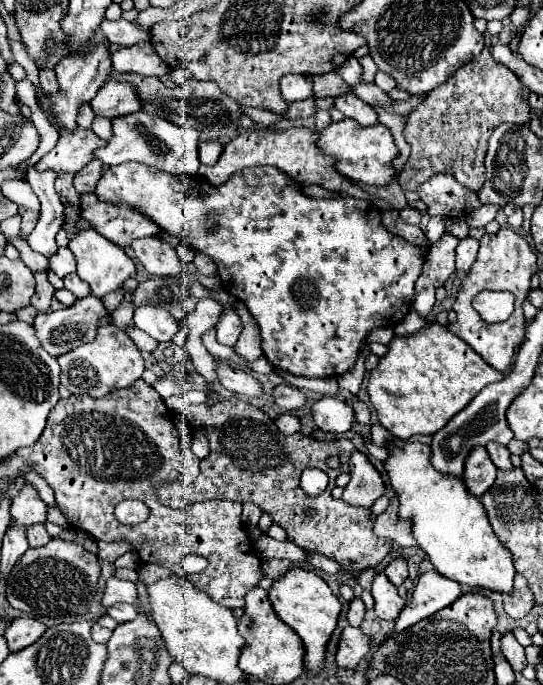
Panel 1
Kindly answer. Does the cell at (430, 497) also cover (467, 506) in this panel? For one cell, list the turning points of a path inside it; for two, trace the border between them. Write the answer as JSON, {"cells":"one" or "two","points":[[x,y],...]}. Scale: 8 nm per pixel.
{"cells":"one","points":[[449,502]]}

